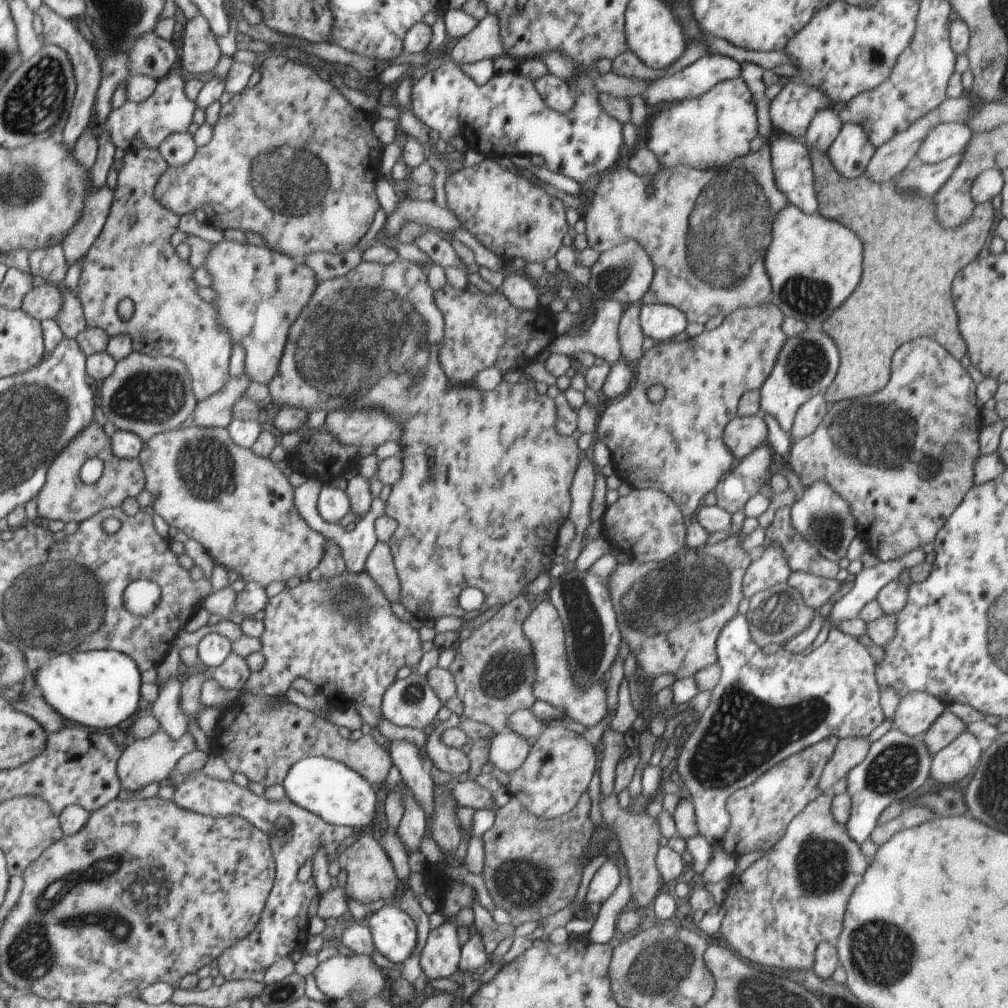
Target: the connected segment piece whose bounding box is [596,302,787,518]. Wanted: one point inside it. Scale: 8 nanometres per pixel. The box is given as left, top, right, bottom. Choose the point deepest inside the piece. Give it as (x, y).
(675, 446)

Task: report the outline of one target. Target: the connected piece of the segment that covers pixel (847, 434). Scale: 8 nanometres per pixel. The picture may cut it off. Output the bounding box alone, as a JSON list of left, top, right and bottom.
[790,338,982,562]

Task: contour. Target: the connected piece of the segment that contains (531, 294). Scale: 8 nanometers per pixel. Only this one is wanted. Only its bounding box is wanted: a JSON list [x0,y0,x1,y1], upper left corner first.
[501,271,540,312]

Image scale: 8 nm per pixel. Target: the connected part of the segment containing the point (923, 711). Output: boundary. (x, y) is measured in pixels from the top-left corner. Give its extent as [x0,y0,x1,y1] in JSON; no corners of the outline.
[892,691,946,737]

